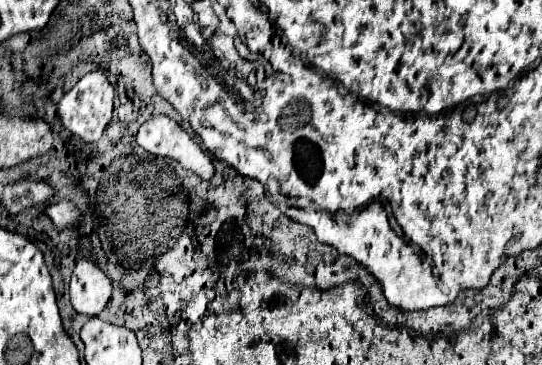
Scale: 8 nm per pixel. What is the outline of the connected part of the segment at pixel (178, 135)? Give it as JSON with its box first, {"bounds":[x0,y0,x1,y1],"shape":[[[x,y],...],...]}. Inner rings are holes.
{"bounds":[136,115,214,181],"shape":[[[168,115],[150,117],[138,131],[136,141],[156,157],[170,157],[182,167],[198,173],[204,181],[214,175],[212,157]]]}

